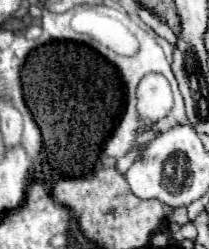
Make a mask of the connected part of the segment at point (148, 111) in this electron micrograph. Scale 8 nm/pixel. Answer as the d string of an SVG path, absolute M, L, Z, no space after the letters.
M148 74L138 84L138 112L142 118L158 120L172 108L172 90L162 74Z

